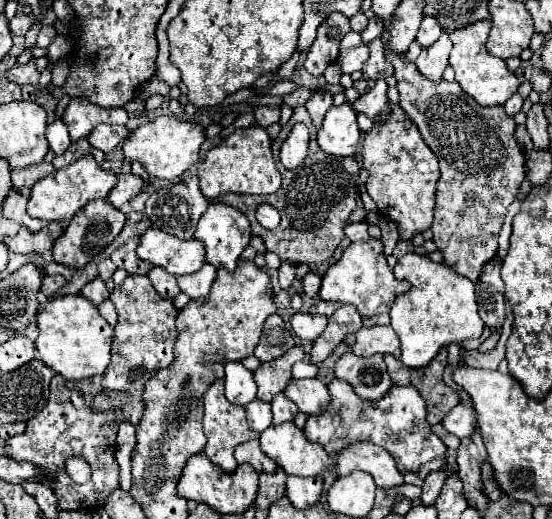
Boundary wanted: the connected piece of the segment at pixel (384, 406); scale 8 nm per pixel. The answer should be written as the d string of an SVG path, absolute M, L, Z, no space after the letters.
M334 378L328 384L330 390L330 404L326 412L318 416L310 416L304 426L304 436L310 442L320 444L330 456L338 454L344 446L358 442L358 440L370 440L384 450L388 450L400 472L418 472L422 464L428 460L442 456L446 452L446 446L438 436L432 432L430 426L426 426L426 404L418 396L416 388L410 386L392 386L380 400L362 400L350 384L344 380Z

